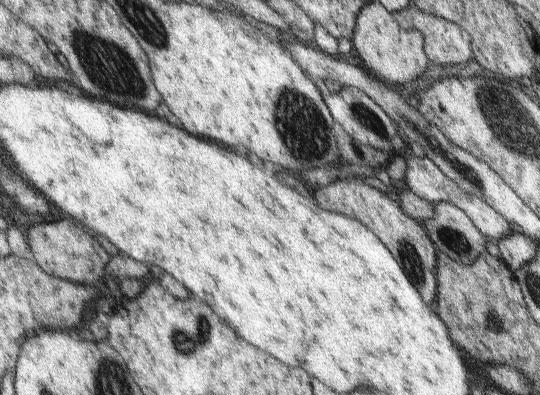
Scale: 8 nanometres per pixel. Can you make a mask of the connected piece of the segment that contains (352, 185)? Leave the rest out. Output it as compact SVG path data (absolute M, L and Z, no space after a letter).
M335 180L327 184L323 190L317 190L319 204L323 208L339 212L343 216L351 216L366 226L391 253L404 275L415 286L425 304L435 304L435 254L430 237L416 220L406 217L400 206L384 196L384 194L357 180Z

